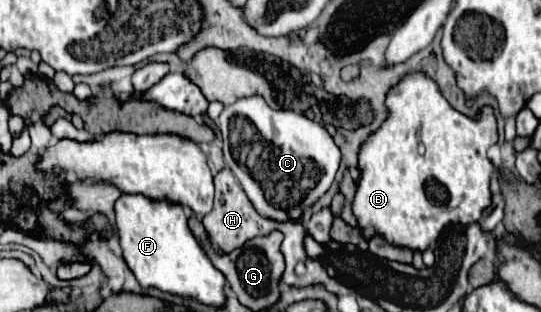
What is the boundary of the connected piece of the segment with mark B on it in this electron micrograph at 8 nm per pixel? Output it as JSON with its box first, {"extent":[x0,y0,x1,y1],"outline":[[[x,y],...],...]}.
{"extent":[354,73,498,251],"outline":[[[424,73],[404,77],[400,85],[388,93],[386,105],[390,117],[374,135],[370,135],[358,155],[362,181],[354,197],[354,215],[366,239],[372,235],[382,235],[392,245],[424,251],[446,225],[468,225],[472,221],[480,221],[482,209],[490,205],[488,185],[494,165],[486,157],[486,149],[498,139],[496,119],[490,107],[482,109],[482,117],[478,121],[458,113],[440,95],[438,85],[424,77]]]}

